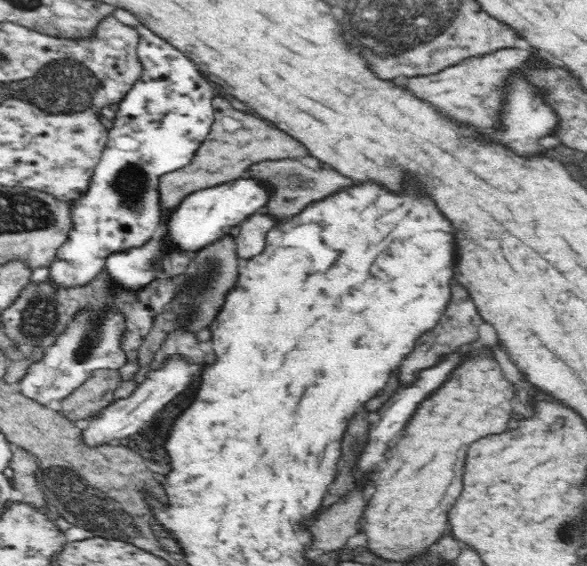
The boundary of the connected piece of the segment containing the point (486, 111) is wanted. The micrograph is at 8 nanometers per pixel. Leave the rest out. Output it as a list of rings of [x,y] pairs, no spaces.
[[[500,49],[484,57],[472,57],[466,63],[448,67],[440,71],[438,75],[428,75],[428,77],[412,77],[406,81],[406,89],[416,93],[416,97],[428,101],[434,105],[442,115],[458,121],[458,123],[470,123],[474,127],[496,127],[498,117],[500,117],[500,105],[504,97],[504,81],[506,77],[522,69],[524,63],[532,57],[534,53],[526,49]]]

